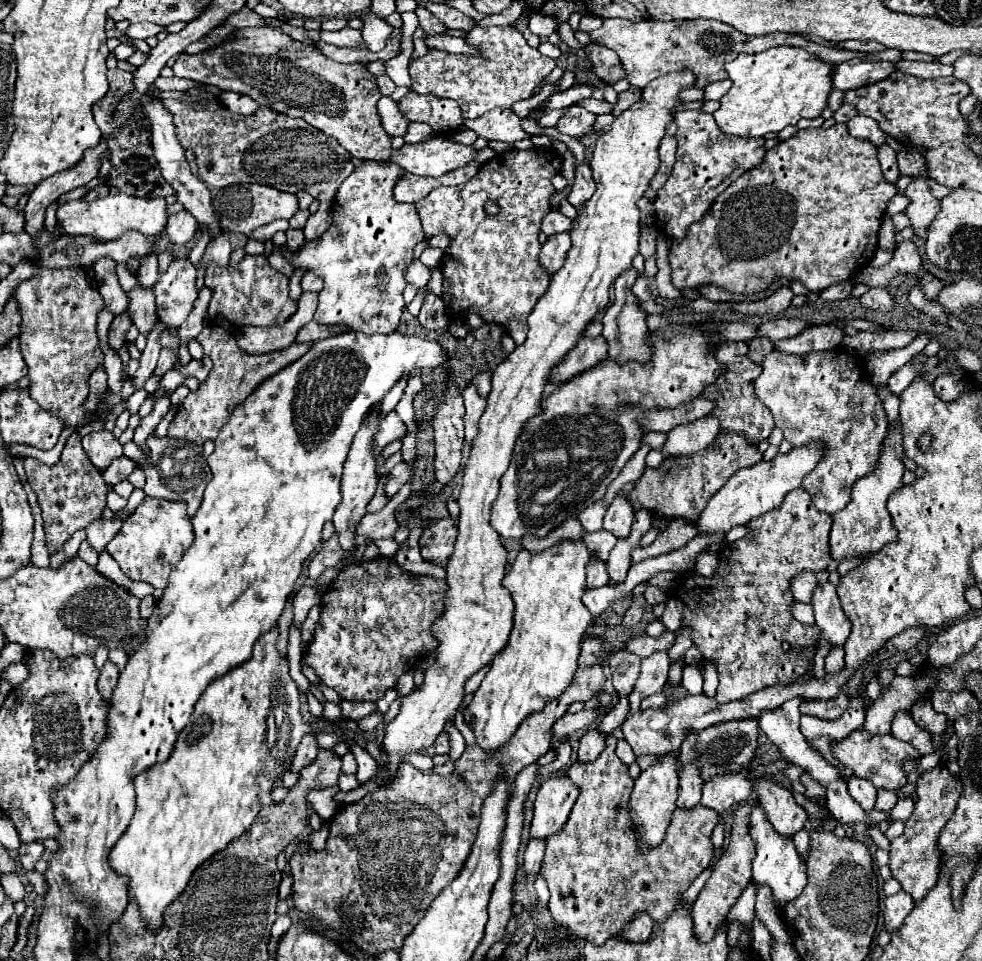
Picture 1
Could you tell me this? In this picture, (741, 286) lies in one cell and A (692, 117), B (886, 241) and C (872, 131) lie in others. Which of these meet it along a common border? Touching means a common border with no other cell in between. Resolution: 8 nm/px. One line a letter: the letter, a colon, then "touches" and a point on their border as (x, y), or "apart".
A: touches (702, 216)
B: touches (878, 232)
C: touches (858, 138)

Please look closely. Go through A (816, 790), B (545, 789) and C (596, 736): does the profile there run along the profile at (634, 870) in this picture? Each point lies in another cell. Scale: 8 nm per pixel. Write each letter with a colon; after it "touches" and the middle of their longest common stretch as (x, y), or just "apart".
A: apart
B: touches (572, 806)
C: touches (598, 754)

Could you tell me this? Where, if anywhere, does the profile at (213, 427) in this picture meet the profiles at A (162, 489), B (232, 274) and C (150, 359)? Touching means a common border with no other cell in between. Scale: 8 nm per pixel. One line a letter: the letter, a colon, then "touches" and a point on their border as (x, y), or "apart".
A: touches (185, 440)
B: touches (221, 326)
C: apart

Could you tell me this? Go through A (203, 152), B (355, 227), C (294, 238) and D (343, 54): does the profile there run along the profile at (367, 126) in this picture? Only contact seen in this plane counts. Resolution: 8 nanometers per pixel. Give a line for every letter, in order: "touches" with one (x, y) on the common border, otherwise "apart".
A: touches (310, 125)
B: touches (376, 160)
C: apart
D: touches (333, 59)

